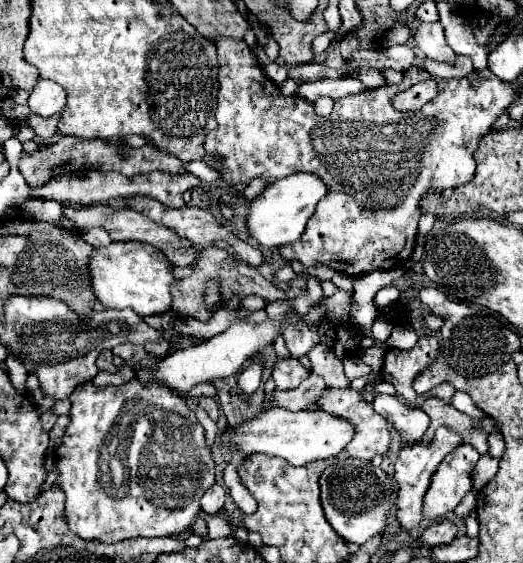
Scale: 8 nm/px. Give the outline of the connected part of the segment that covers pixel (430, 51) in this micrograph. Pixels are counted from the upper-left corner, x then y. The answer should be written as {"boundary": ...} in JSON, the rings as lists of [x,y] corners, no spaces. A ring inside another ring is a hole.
{"boundary":[[[439,22],[421,24],[415,32],[415,40],[417,40],[417,46],[431,60],[453,64],[457,58],[457,54],[451,50],[451,46],[447,46],[445,36],[443,36],[443,26]]]}

